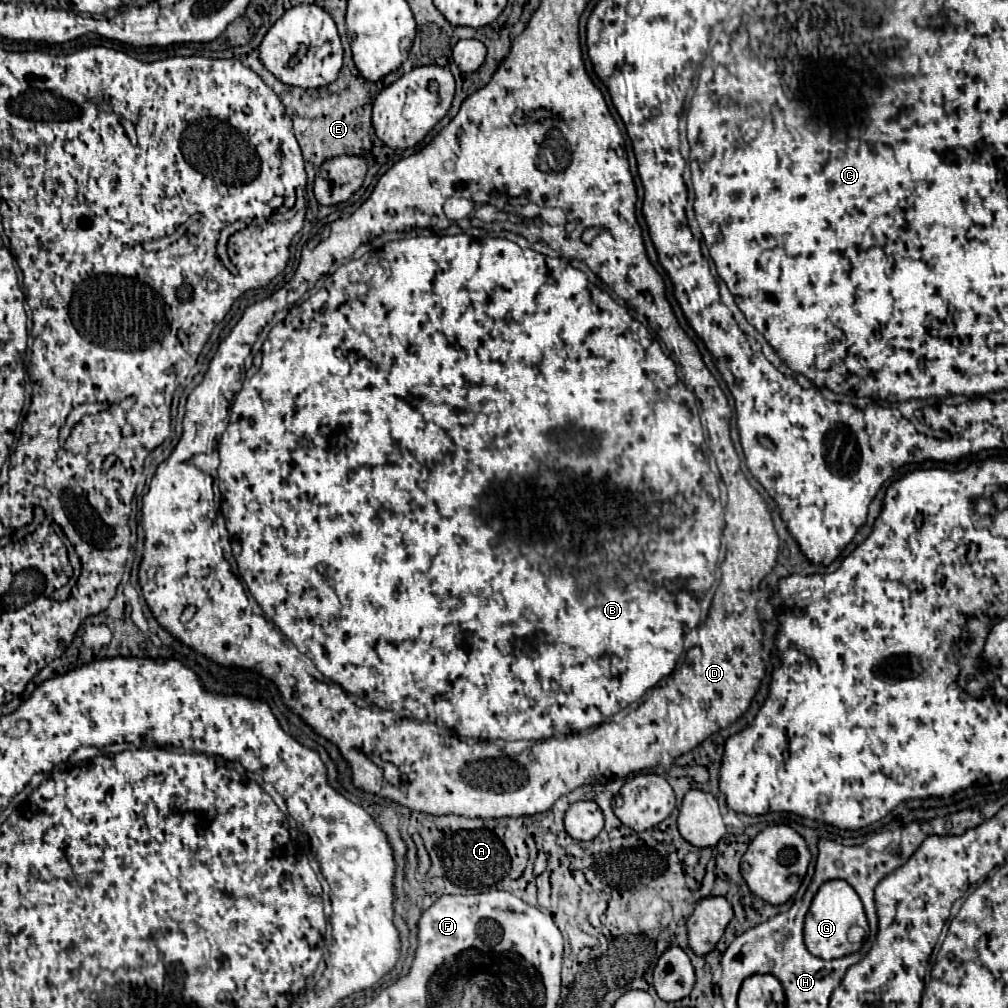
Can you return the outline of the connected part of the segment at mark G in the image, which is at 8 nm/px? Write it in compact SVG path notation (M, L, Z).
M831 880L825 882L819 892L815 894L809 912L805 916L805 946L807 950L823 960L833 960L833 958L843 958L853 952L851 942L847 940L847 932L851 926L861 926L869 930L867 918L863 904L857 896L857 892L845 882L845 880Z

